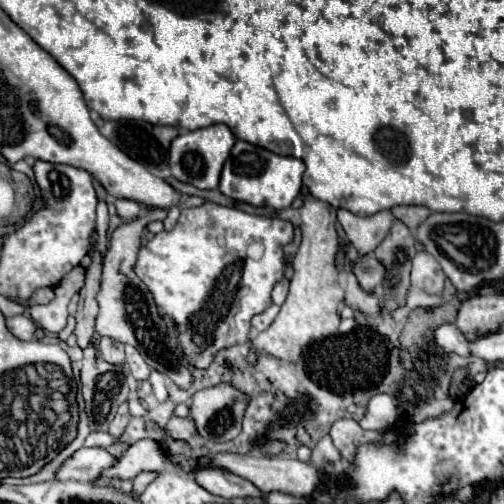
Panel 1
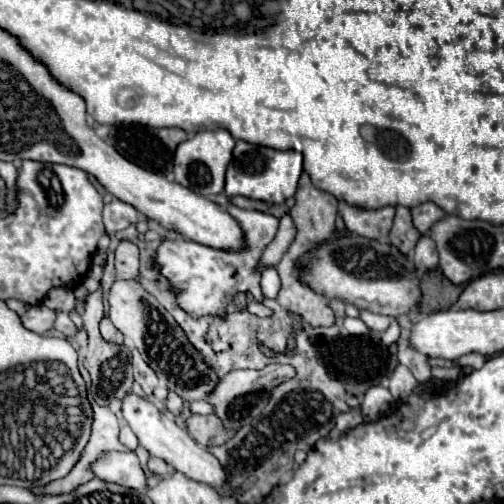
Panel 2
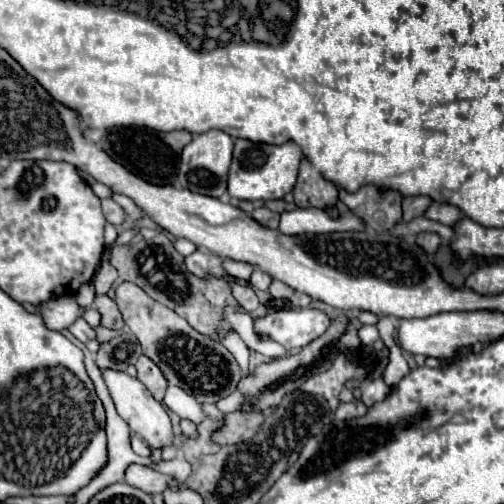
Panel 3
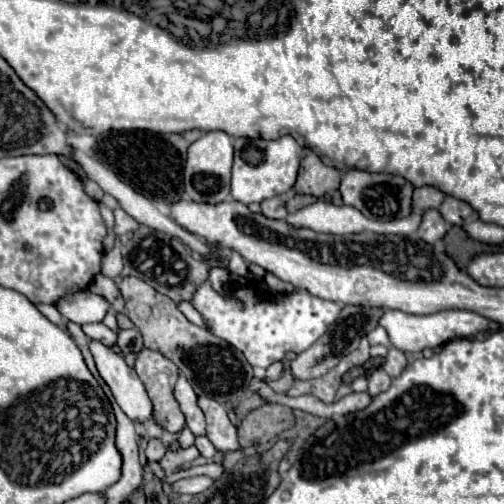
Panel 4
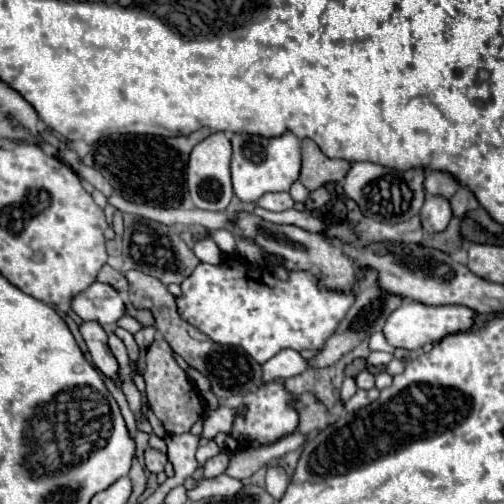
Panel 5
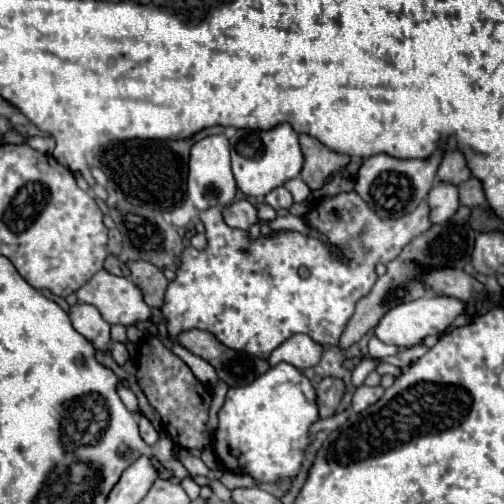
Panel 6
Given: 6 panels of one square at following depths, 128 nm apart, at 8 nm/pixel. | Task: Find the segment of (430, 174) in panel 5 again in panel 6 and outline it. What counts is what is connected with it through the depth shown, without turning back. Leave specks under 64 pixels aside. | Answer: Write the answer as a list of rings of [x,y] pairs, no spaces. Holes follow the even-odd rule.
[[[460,152],[444,154],[436,176],[438,176],[440,182],[452,184],[452,186],[462,184],[466,180],[466,160],[464,160],[464,156]]]

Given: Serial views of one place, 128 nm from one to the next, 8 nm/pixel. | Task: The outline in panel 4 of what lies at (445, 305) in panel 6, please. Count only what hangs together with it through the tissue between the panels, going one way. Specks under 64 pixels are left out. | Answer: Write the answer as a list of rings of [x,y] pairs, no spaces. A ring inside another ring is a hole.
[[[386,310],[384,316],[380,316],[380,326],[386,328],[390,342],[400,348],[402,352],[422,352],[424,348],[440,348],[442,344],[446,344],[448,340],[454,338],[474,338],[480,332],[490,332],[500,328],[500,324],[476,314],[476,312],[468,312],[468,310],[444,310],[444,312],[436,312],[436,314],[428,314],[428,316],[412,316],[412,314],[404,314],[400,310]]]

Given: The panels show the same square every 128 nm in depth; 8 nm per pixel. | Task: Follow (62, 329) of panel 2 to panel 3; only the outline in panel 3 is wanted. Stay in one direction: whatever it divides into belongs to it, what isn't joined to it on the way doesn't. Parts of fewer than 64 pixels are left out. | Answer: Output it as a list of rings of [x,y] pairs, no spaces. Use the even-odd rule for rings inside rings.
[[[76,320],[68,330],[70,330],[70,334],[74,334],[80,342],[88,342],[88,340],[94,338],[94,330],[86,324],[86,320]]]

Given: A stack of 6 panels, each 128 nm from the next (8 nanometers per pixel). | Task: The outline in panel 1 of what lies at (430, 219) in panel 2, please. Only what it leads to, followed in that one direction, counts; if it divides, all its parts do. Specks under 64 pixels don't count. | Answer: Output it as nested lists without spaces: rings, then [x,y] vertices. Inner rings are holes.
[[[394,206],[390,212],[396,220],[406,224],[410,230],[416,230],[416,226],[420,222],[424,222],[430,214],[430,210],[426,206]]]

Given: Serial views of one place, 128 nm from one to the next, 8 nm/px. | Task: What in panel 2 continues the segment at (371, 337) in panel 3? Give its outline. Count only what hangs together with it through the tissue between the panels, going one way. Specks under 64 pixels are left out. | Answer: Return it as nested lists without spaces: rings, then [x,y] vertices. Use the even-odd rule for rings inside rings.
[[[346,318],[344,320],[344,328],[352,336],[366,336],[370,332],[370,328],[360,318]]]

